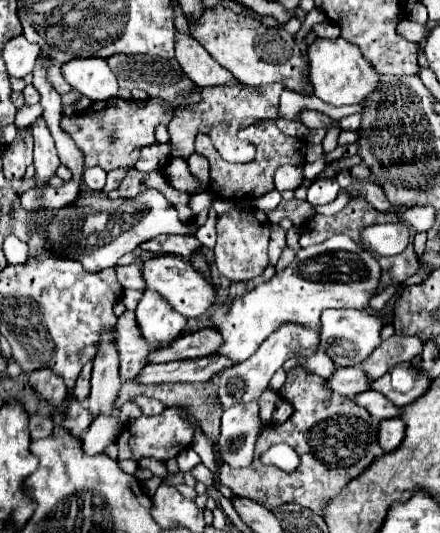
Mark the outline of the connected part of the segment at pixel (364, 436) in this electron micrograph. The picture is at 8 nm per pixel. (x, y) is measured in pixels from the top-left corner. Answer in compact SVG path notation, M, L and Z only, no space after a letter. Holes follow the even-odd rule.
M300 367L288 371L288 379L280 393L288 403L292 403L292 417L282 425L266 425L260 431L252 465L244 469L232 469L230 465L222 463L220 483L230 487L234 495L248 497L260 505L264 503L268 509L276 509L282 503L294 501L320 515L322 503L336 497L348 481L358 477L378 455L384 453L376 441L378 421L370 417L366 409L326 389L322 377ZM276 443L286 443L298 453L300 465L296 471L286 473L274 465L262 465L260 455Z

